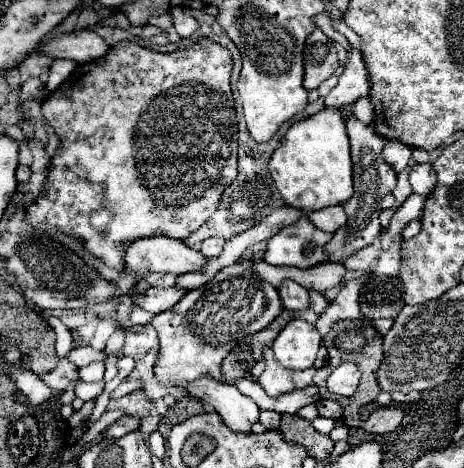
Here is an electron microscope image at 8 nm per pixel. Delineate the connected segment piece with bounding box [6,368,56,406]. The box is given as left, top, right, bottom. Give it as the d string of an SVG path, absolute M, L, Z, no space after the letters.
M10 368L6 374L16 382L18 390L26 396L26 400L28 400L30 406L40 406L40 404L44 404L46 400L50 400L50 398L56 394L46 382L42 382L42 380L40 380L34 372L30 372L30 370Z

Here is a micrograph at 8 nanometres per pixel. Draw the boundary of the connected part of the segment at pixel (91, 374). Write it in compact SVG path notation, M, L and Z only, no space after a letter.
M104 362L88 364L88 366L80 368L78 374L80 374L80 380L84 380L84 382L100 382L104 376Z

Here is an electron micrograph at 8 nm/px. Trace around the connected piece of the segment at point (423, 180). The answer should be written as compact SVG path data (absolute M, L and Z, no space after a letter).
M416 164L410 170L410 184L416 194L428 196L436 184L436 172L434 172L432 164Z

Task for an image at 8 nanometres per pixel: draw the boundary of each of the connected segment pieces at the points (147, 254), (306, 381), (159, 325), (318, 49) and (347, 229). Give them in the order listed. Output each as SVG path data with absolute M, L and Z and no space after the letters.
M154 236L154 238L140 238L136 240L128 252L126 252L126 268L134 270L136 278L148 276L152 270L156 272L172 272L172 274L184 274L184 272L204 272L204 266L208 264L208 258L204 258L202 252L186 246L184 242L168 236Z
M266 348L264 360L266 360L266 370L264 370L264 374L258 378L258 384L260 384L260 386L266 390L266 394L272 396L272 398L278 398L278 396L288 394L288 392L292 392L292 390L310 386L314 374L316 374L316 368L308 368L308 370L304 370L304 372L288 372L284 366L280 366L280 364L274 360L270 348Z
M240 260L238 264L222 268L220 276L214 276L206 286L186 292L184 298L174 308L170 308L162 314L156 314L152 318L152 326L158 330L158 338L160 338L158 360L154 366L154 376L160 384L164 384L168 388L186 386L204 374L210 374L212 378L220 380L220 362L228 354L228 350L234 348L236 342L240 342L242 338L260 332L270 322L274 322L276 316L280 316L280 310L284 310L284 306L280 302L278 290L272 288L272 284L268 284L264 280L256 280L256 276L252 276L248 264L252 264L252 260Z
M316 28L308 36L304 48L304 88L318 88L326 78L330 78L336 72L338 66L340 62L334 42L320 28Z
M346 122L346 130L348 130L350 146L352 146L354 194L352 194L350 200L346 200L342 204L342 208L344 208L344 212L348 216L348 222L334 232L332 240L324 248L326 262L336 262L336 264L344 264L348 256L352 256L358 250L374 244L374 240L380 236L380 230L382 230L380 220L378 220L380 202L396 186L396 172L382 158L382 148L386 144L386 138L380 136L378 132L374 132L374 126L372 124L368 126L368 124L362 124L362 122Z

